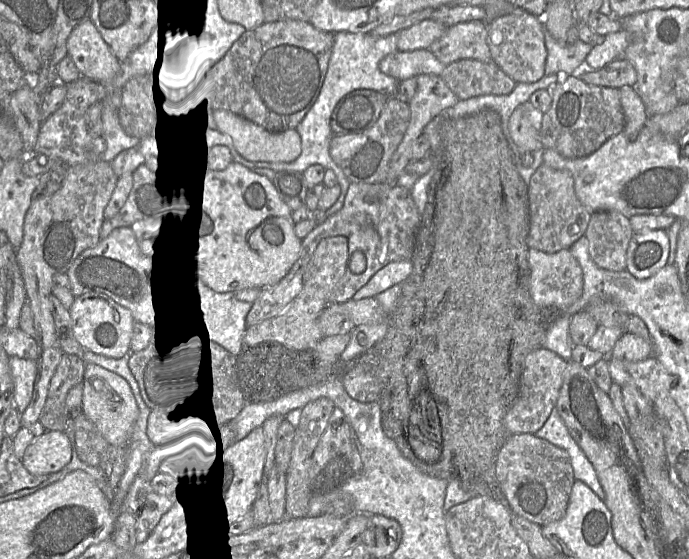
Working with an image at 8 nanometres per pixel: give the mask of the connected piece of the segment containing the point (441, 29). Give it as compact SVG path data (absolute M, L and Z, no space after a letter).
M431 19L413 24L398 33L397 49L401 52L428 49L446 32L447 28Z

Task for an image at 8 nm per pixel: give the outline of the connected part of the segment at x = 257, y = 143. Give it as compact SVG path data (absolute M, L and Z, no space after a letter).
M215 113L213 123L215 131L251 162L293 162L301 154L301 138L295 129L271 133L242 116L230 113Z

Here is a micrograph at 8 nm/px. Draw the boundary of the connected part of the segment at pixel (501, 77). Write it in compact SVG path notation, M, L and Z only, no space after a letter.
M476 59L453 62L440 77L459 100L480 95L508 95L516 84L493 61Z

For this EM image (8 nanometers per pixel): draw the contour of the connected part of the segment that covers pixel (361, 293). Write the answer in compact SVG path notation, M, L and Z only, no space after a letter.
M395 261L386 264L377 271L371 279L353 296L359 301L368 297L375 297L394 285L401 285L412 272L412 261Z

